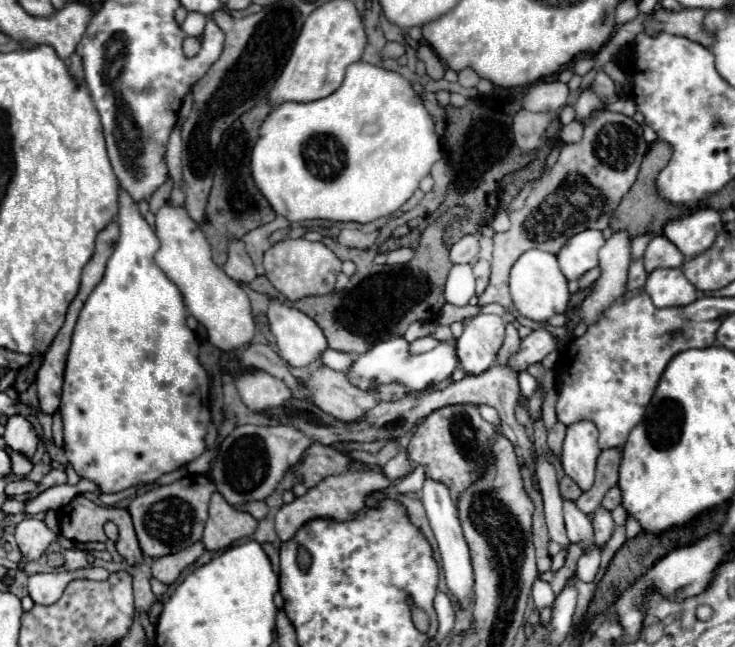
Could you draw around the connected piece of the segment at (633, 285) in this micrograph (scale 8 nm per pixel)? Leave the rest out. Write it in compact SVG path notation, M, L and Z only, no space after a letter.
M642 259L634 261L634 263L630 265L630 269L628 269L628 283L626 283L628 291L634 291L634 289L642 287L642 285L646 283L646 279L648 279L648 273L644 271L644 265L642 265Z

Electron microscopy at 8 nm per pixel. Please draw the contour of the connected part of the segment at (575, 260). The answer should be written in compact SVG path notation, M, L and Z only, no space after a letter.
M586 229L572 239L558 253L558 263L568 281L580 279L586 271L598 265L598 251L604 245L604 237L600 231Z

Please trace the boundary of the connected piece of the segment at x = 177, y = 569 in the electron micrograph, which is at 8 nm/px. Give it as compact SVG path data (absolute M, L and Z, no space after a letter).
M196 543L190 549L184 549L176 555L166 555L166 557L156 559L152 565L152 577L164 585L172 585L188 565L198 561L202 551L204 551L204 545Z

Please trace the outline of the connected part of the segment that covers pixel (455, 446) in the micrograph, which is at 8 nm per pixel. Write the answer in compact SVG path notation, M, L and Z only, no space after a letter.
M476 405L442 407L424 417L416 427L408 445L408 457L416 465L426 467L426 479L448 485L454 503L458 503L468 485L472 485L476 477L482 477L488 467L488 461L492 459L492 437L496 437L496 433L500 433L500 429L484 421Z

